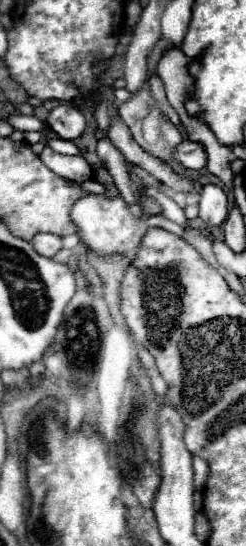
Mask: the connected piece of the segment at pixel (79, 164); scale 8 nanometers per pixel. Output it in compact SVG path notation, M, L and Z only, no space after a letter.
M49 146L43 148L43 152L39 154L39 158L59 176L73 180L73 182L85 182L91 180L95 176L93 166L85 160L85 156L65 156L65 154L57 154L53 152Z

